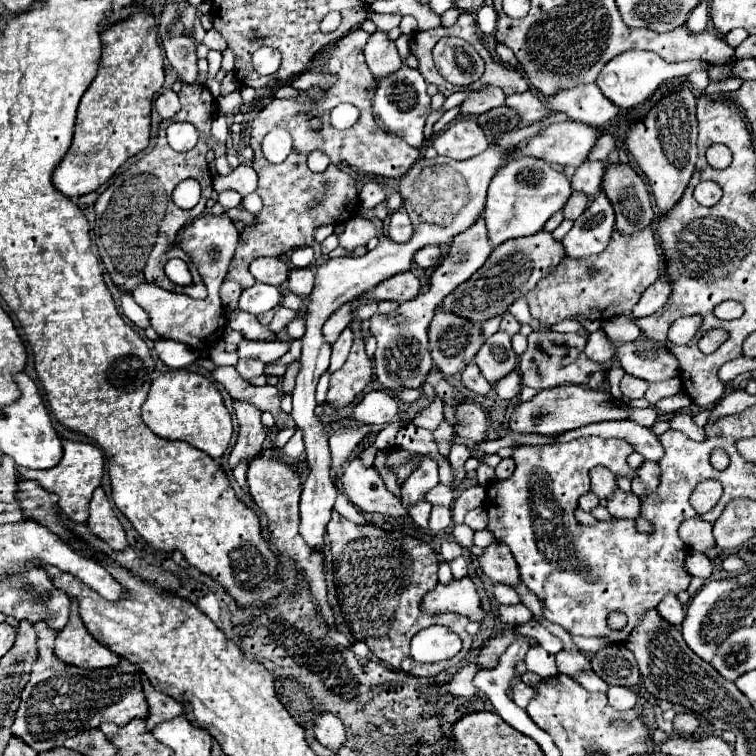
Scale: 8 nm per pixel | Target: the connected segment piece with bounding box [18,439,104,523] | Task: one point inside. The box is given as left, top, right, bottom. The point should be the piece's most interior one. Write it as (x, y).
(74, 479)

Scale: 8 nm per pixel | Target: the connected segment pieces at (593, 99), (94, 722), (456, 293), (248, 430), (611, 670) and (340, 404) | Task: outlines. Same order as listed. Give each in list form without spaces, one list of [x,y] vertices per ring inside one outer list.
[[[596,83],[578,85],[574,89],[560,89],[548,101],[548,109],[566,113],[568,119],[594,127],[604,127],[618,115],[618,107],[602,95]]]
[[[38,621],[34,629],[38,633],[38,659],[32,667],[30,681],[22,691],[22,703],[12,725],[14,737],[20,737],[26,745],[40,753],[60,747],[64,739],[74,737],[78,731],[98,727],[104,721],[112,721],[122,727],[136,717],[146,719],[148,709],[140,673],[130,661],[120,659],[116,667],[108,669],[70,667],[56,659],[52,649],[56,633],[46,625],[46,621]]]
[[[544,229],[530,237],[506,241],[492,251],[490,261],[486,261],[486,265],[482,265],[482,269],[478,269],[478,273],[474,273],[474,277],[470,277],[470,281],[466,281],[466,285],[460,285],[458,289],[454,289],[442,301],[442,309],[450,311],[458,317],[466,317],[474,323],[486,321],[496,315],[504,315],[510,303],[514,303],[518,297],[522,297],[530,289],[534,289],[536,283],[542,277],[546,277],[548,271],[552,271],[562,259],[564,259],[562,243],[556,241],[552,237],[552,233],[548,233]]]
[[[234,401],[234,413],[238,419],[238,439],[230,453],[230,465],[238,465],[240,459],[254,459],[260,453],[262,443],[266,439],[266,429],[260,423],[262,411],[246,401]]]
[[[610,645],[600,649],[590,659],[592,671],[608,685],[634,687],[640,681],[640,671],[634,655],[624,645]]]
[[[354,320],[351,323],[354,340],[350,355],[346,363],[342,365],[342,369],[332,373],[330,377],[330,389],[328,389],[326,403],[332,409],[348,407],[372,379],[372,361],[364,351],[364,341],[360,334],[361,322],[361,320]]]

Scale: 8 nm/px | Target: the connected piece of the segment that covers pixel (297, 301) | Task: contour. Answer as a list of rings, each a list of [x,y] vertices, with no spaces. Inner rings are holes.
[[[288,293],[286,297],[284,297],[284,301],[282,301],[282,305],[284,307],[290,307],[290,309],[300,309],[300,307],[304,307],[304,305],[308,305],[308,301],[310,301],[310,297],[298,297],[298,295],[294,295],[294,293]]]

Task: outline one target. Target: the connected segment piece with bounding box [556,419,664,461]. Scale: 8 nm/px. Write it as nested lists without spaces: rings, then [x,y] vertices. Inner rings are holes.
[[[622,419],[622,421],[604,421],[604,423],[590,423],[586,427],[574,429],[574,431],[566,431],[558,437],[556,443],[566,443],[572,441],[576,437],[582,435],[598,435],[598,437],[620,437],[624,441],[628,441],[634,451],[638,451],[644,459],[648,461],[660,461],[662,459],[662,445],[660,439],[648,429],[642,427],[630,419]]]

